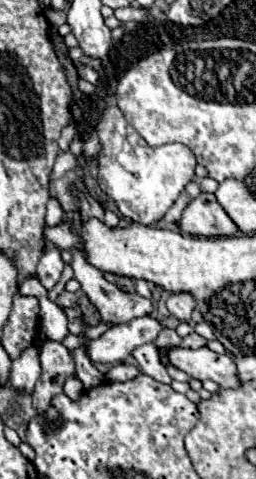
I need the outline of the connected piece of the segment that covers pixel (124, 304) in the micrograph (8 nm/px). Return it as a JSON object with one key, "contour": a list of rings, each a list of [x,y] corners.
{"contour":[[[83,251],[73,253],[71,267],[75,271],[75,279],[81,283],[83,293],[99,311],[103,323],[121,325],[135,317],[151,315],[155,311],[151,299],[145,299],[137,293],[121,291],[119,287],[111,285],[99,269],[91,267],[87,259],[83,259]]]}

